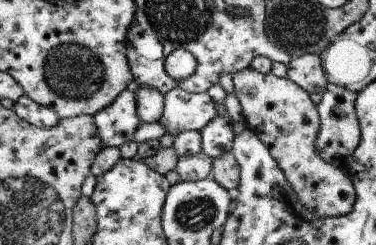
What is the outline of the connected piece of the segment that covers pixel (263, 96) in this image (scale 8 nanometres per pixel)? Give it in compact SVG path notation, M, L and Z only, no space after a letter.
M251 67L233 73L232 78L243 120L267 146L291 189L294 189L299 203L319 217L347 215L353 209L356 191L349 171L327 163L316 149L320 115L309 94L289 78L277 77L273 72L263 75Z

